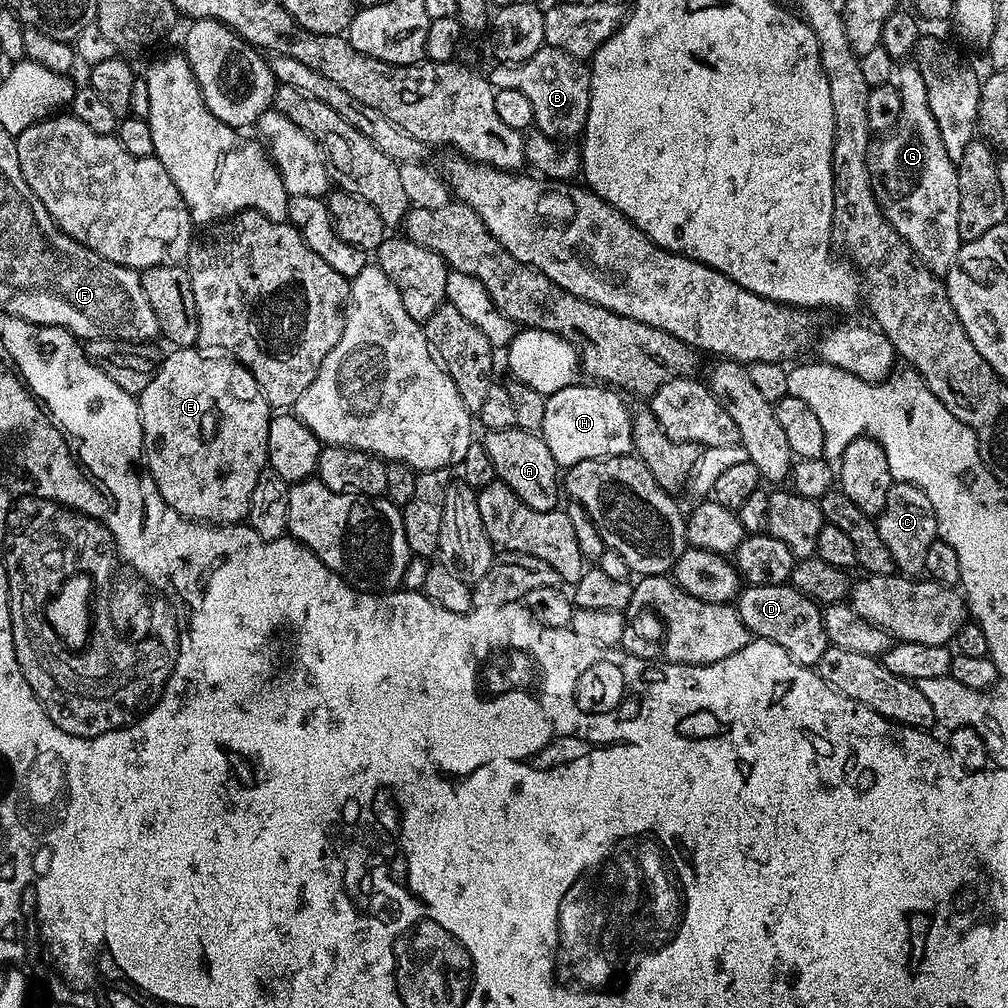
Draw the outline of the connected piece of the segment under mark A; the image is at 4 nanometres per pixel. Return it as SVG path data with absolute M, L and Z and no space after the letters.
M507 428L500 431L487 431L482 438L486 452L494 464L497 479L510 486L514 494L531 509L552 512L557 509L560 495L560 469L554 462L550 448L539 433L522 428Z

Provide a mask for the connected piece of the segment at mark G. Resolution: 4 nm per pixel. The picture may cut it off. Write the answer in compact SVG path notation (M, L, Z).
M912 62L901 63L895 69L894 83L902 98L902 114L898 114L896 127L881 135L869 151L872 193L890 226L902 234L916 257L932 272L946 274L962 243L958 234L957 161L951 160L942 146L920 69Z

